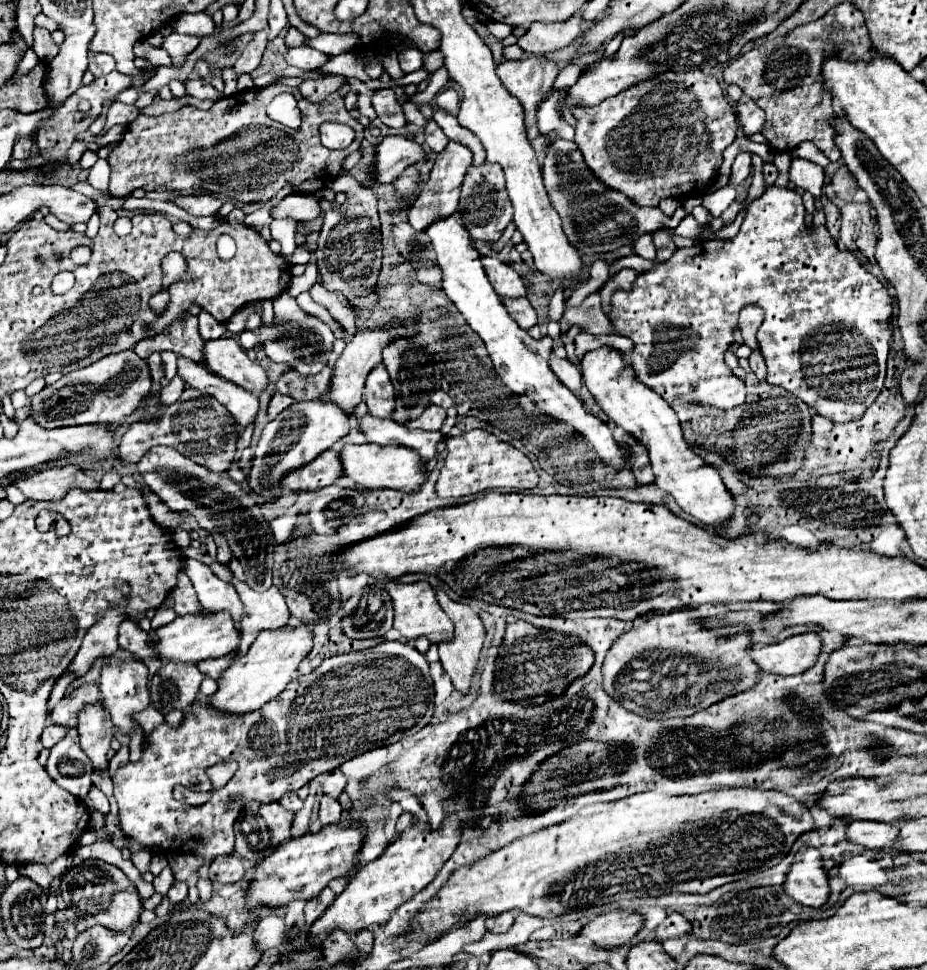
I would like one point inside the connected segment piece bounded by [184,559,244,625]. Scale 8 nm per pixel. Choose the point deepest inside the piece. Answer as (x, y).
(215, 595)

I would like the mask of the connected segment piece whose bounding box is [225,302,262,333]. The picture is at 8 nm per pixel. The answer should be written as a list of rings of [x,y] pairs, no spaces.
[[[262,302],[251,303],[237,311],[226,323],[226,329],[231,333],[241,333],[245,330],[246,320],[250,314],[257,312],[262,307]]]

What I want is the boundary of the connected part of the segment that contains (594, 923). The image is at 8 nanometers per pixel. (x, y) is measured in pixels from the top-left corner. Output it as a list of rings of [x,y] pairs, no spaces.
[[[612,911],[586,923],[578,935],[590,939],[596,947],[612,949],[626,943],[640,929],[640,923],[642,917],[636,911]]]

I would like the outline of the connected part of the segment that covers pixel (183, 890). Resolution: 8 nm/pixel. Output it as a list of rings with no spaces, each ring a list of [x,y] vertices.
[[[176,881],[176,883],[170,887],[170,891],[168,891],[168,899],[170,899],[170,903],[174,903],[174,905],[182,903],[182,901],[186,899],[186,895],[188,895],[188,883],[184,883],[184,881]]]

